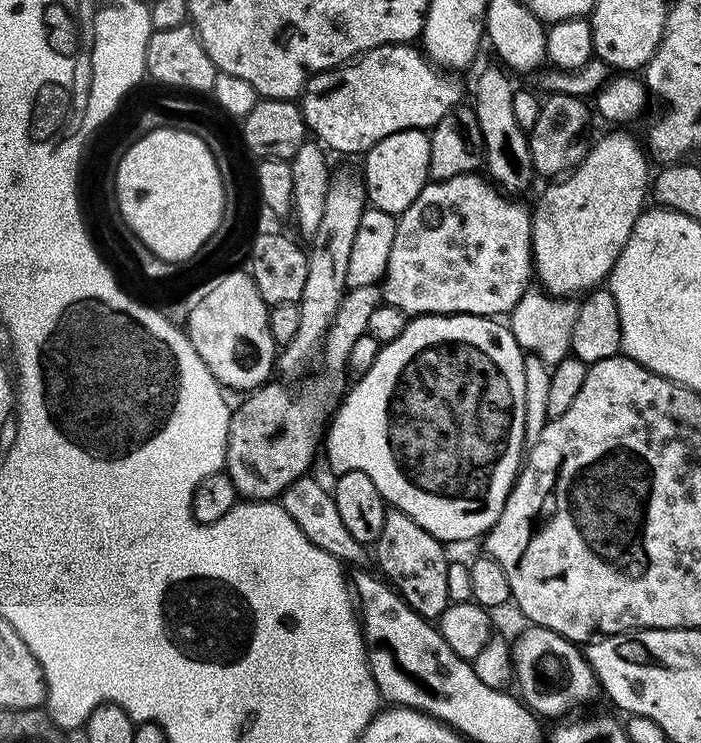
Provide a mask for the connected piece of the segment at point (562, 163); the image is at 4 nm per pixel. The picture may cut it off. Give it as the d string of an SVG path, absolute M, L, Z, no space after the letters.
M553 92L545 95L540 101L540 109L538 110L538 122L534 122L532 128L527 129L528 145L530 146L530 154L532 155L532 167L537 173L540 172L544 176L552 176L548 178L560 178L572 171L584 159L586 151L586 143L584 144L584 131L588 128L588 112L590 116L590 108L588 108L583 99L570 94L562 94L561 92Z

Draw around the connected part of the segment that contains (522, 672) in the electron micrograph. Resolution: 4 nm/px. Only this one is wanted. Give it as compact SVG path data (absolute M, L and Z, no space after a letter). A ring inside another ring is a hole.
M528 626L525 629L525 632L512 644L514 680L518 688L520 684L519 695L524 703L541 718L547 718L547 716L567 717L569 715L567 712L575 704L586 703L595 692L598 692L598 681L595 674L592 673L592 667L588 664L587 655L582 651L579 643L566 639L566 637L554 630L546 630L535 626Z

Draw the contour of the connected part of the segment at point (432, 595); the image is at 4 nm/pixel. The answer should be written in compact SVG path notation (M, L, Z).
M389 507L382 534L374 545L374 564L381 568L383 579L396 589L396 593L408 603L418 615L432 622L448 609L450 603L446 590L446 570L450 557L444 553L445 545L430 535L414 518Z

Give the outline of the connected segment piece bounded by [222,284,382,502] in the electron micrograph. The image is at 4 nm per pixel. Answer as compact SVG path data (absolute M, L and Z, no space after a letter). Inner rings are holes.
M380 284L370 286L358 286L349 288L344 293L342 302L338 308L338 314L334 316L328 327L328 333L324 336L322 351L318 357L320 372L316 372L304 385L300 392L287 388L284 384L269 382L260 385L259 388L247 393L240 405L231 409L232 417L228 427L228 441L226 450L222 454L222 464L228 473L230 482L234 482L237 497L248 502L272 502L286 491L298 478L309 475L312 459L316 456L316 447L321 447L324 425L333 415L334 409L339 405L346 392L346 373L350 350L358 338L368 335L370 326L370 314L378 310L382 303L382 288Z

